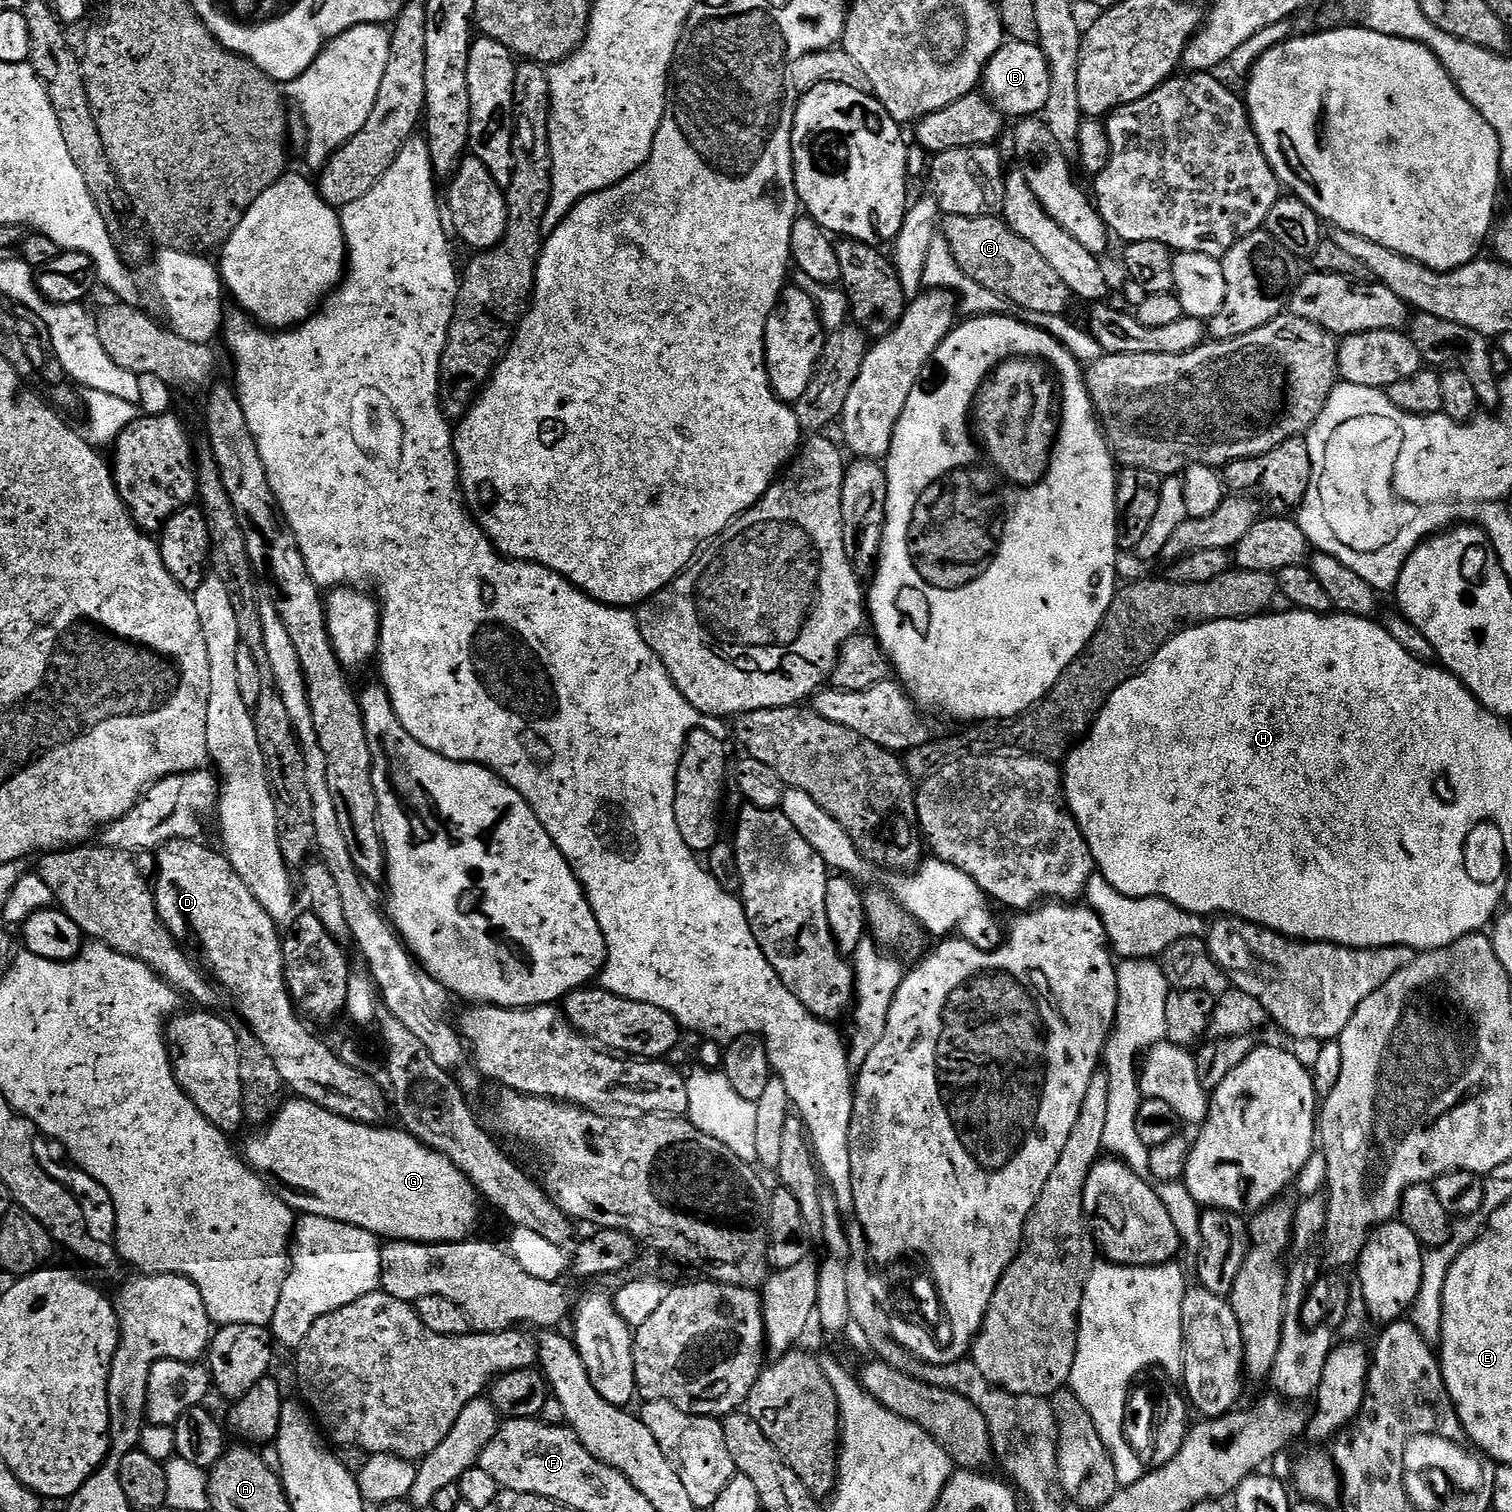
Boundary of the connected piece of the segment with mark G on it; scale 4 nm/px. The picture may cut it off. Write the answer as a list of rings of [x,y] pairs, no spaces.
[[[292,1098],[281,1107],[280,1111],[268,1121],[266,1127],[257,1136],[252,1136],[242,1147],[242,1155],[245,1164],[252,1169],[256,1175],[264,1179],[264,1183],[272,1189],[272,1192],[292,1209],[293,1213],[306,1216],[321,1216],[330,1218],[334,1222],[346,1222],[358,1226],[367,1232],[373,1232],[378,1238],[385,1241],[409,1240],[415,1244],[456,1244],[459,1240],[467,1240],[473,1235],[476,1223],[480,1220],[480,1204],[482,1197],[476,1188],[469,1182],[468,1176],[450,1162],[442,1154],[438,1154],[433,1148],[427,1148],[425,1144],[413,1138],[409,1132],[401,1130],[399,1127],[388,1128],[389,1126],[373,1126],[370,1124],[358,1124],[355,1120],[347,1120],[322,1106],[318,1106],[309,1100]]]

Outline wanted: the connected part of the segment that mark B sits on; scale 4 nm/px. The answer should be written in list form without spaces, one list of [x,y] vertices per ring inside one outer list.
[[[1008,40],[984,67],[982,92],[1005,117],[1039,117],[1050,94],[1050,70],[1039,44]]]

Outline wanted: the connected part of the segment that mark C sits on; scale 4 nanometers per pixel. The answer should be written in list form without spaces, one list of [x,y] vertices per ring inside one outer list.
[[[944,216],[942,235],[949,243],[954,262],[986,290],[1026,310],[1056,315],[1068,312],[1068,303],[1073,303],[1074,297],[1066,282],[1058,278],[1058,270],[1026,238],[1014,234],[1000,216]]]

